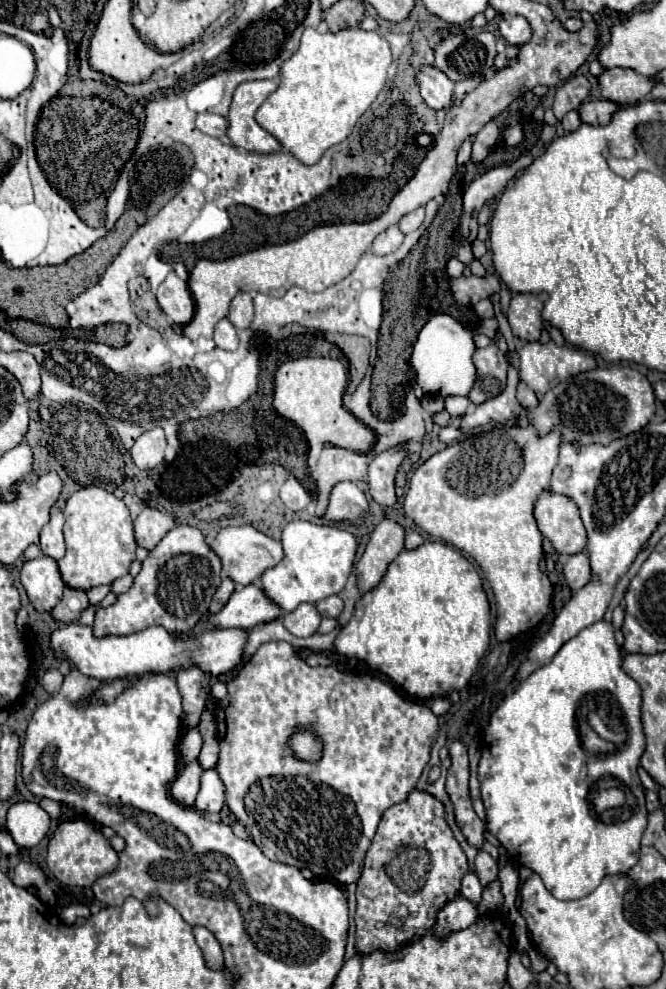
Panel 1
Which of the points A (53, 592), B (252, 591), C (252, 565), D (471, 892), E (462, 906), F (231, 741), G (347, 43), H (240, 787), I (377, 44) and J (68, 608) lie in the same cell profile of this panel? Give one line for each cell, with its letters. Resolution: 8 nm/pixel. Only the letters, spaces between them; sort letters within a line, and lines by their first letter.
A
B
C
D
E
F H
G I
J

